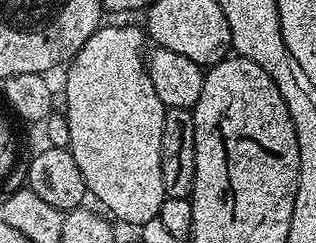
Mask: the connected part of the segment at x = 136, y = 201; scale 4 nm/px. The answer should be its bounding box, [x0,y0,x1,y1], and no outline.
[63,23,166,226]

